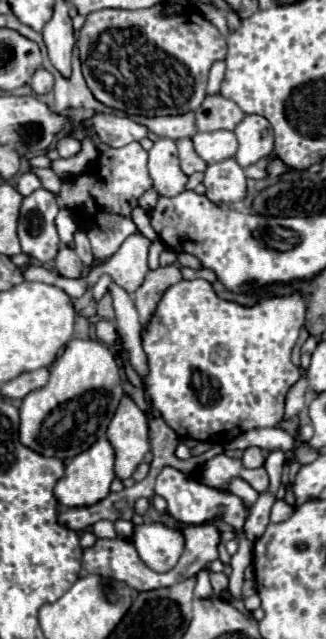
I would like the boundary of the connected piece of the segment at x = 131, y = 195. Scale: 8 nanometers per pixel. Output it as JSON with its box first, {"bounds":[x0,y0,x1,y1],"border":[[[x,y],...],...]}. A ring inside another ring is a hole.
{"bounds":[56,142,152,262],"border":[[[132,142],[124,148],[108,148],[104,144],[98,144],[98,150],[102,154],[98,158],[98,166],[90,172],[80,174],[78,180],[72,180],[70,184],[62,184],[62,192],[56,198],[60,206],[80,210],[76,214],[80,226],[88,234],[94,258],[104,262],[118,250],[118,246],[124,242],[128,234],[136,232],[130,212],[136,206],[140,194],[152,188],[152,180],[146,168],[148,152],[138,142]]]}

